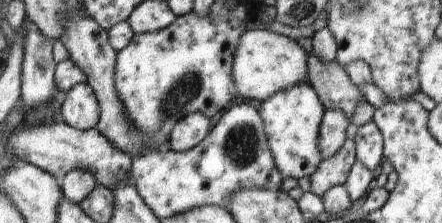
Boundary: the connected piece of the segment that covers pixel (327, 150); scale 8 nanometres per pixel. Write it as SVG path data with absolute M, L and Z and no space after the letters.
M337 109L324 110L318 140L323 159L332 157L344 145L349 124L349 119L343 111Z

